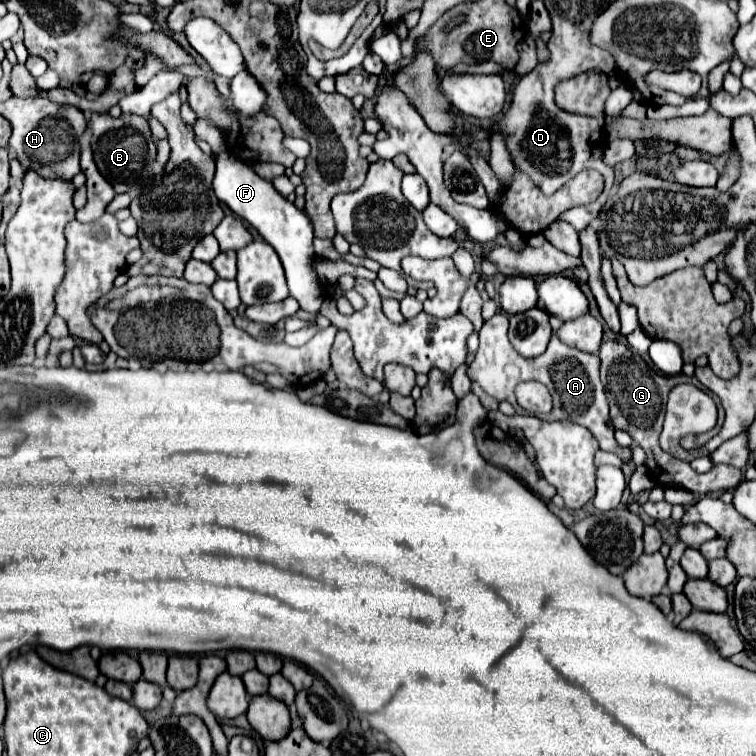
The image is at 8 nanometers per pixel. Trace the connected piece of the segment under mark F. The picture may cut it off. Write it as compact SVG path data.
M222 152L220 156L216 156L216 176L212 188L220 202L224 202L236 216L246 220L250 226L254 226L260 236L276 250L286 272L290 296L298 300L304 312L316 314L324 302L324 290L320 288L320 280L316 280L316 272L312 272L314 230L308 216L300 212L292 202L288 202L282 194L278 194L272 182L260 178L248 164L240 162L230 152Z

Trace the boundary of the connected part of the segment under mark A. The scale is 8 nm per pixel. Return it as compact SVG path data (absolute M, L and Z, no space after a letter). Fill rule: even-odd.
M498 312L490 320L486 320L484 326L480 328L480 348L472 364L468 366L468 378L472 382L478 382L482 390L488 392L498 402L502 400L510 402L518 414L522 414L522 410L514 400L516 384L528 382L528 380L542 382L550 390L552 400L554 400L550 420L572 420L588 428L592 436L598 440L602 450L616 452L622 458L622 462L628 464L632 460L632 452L630 448L620 448L614 440L614 428L608 416L608 402L604 396L604 386L598 378L598 366L600 366L600 358L596 354L586 354L586 352L580 352L578 348L570 348L564 342L560 342L556 334L552 334L550 344L544 354L536 358L520 356L508 342L508 316L504 312Z

